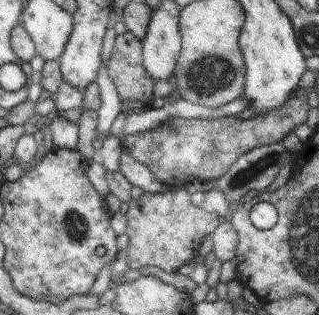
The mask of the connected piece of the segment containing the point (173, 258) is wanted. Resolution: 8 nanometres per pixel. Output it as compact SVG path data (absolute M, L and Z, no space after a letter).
M184 187L160 194L144 192L141 197L131 199L128 203L129 208L124 218L128 221L126 233L129 239L129 269L141 270L154 265L168 273L178 272L182 265L196 261L199 247L205 243L204 237L211 235L220 223L218 214L196 207Z

